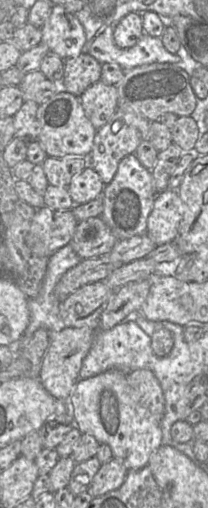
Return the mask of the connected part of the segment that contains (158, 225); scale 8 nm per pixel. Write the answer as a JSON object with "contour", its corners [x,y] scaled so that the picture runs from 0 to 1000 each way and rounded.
{"contour":[[[851,376],[755,382],[712,427],[697,463],[750,484],[837,474],[875,423],[880,402]]]}

